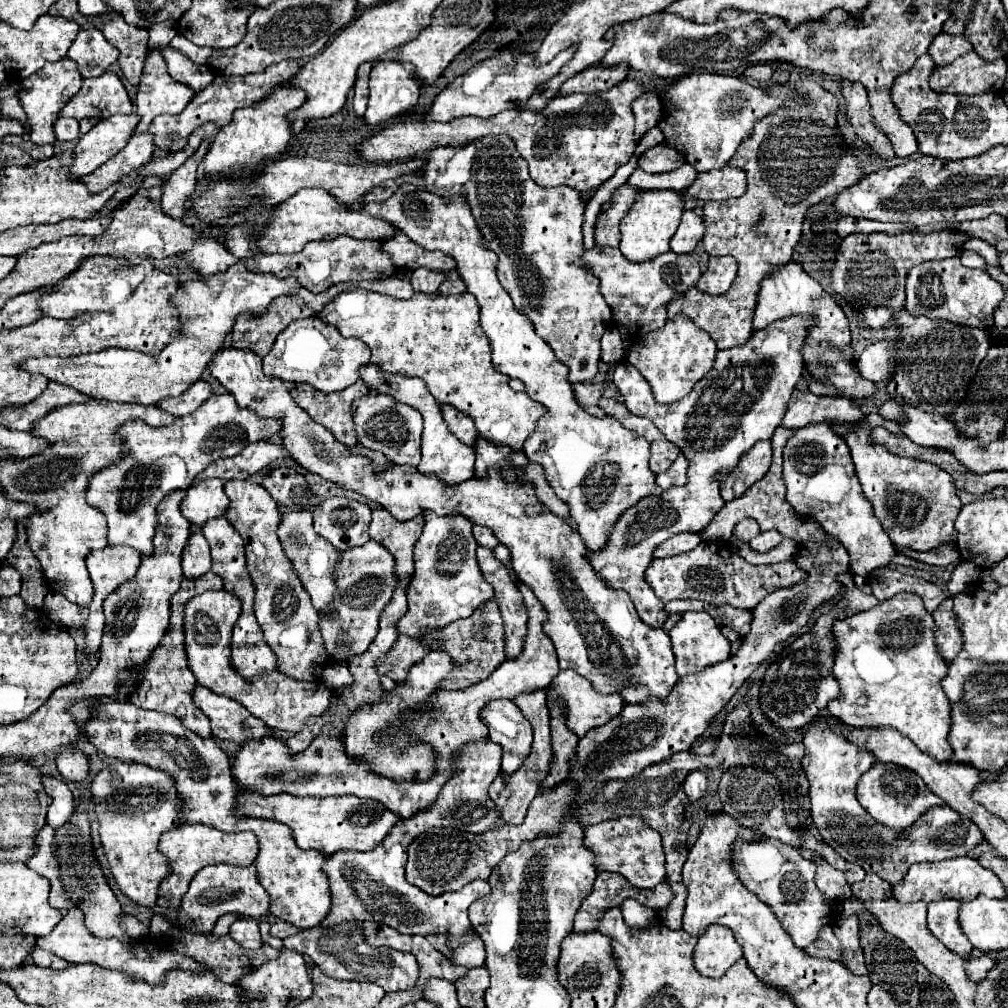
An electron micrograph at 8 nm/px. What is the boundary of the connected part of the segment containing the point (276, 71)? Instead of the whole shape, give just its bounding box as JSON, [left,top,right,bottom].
[149,61,299,153]

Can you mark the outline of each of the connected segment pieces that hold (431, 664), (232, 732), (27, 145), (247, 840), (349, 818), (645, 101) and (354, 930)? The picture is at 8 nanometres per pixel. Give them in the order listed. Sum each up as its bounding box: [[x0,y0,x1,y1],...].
[[345,651,453,781],[193,687,267,745],[21,139,53,159],[157,823,259,909],[237,787,399,855],[631,91,661,139],[283,921,419,993]]

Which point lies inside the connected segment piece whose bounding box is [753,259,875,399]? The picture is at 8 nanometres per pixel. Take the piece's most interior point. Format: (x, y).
(788, 290)

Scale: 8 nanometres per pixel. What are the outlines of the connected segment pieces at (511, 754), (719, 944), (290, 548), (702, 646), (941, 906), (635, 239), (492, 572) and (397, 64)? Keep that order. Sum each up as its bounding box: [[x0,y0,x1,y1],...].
[[481,699,531,773],[693,925,743,979],[277,511,339,615],[669,611,731,675],[927,901,973,959],[621,191,685,261],[477,547,527,659],[365,59,419,125]]

